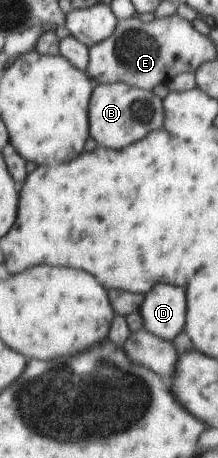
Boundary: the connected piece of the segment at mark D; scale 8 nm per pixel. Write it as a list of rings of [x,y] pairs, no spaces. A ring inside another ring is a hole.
[[[158,284],[154,292],[146,294],[138,308],[143,329],[156,338],[167,341],[176,338],[184,328],[187,313],[184,290],[170,284]]]

